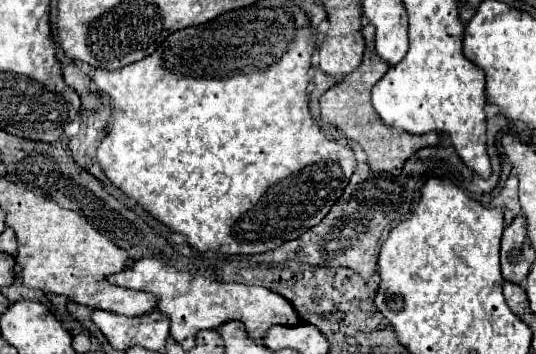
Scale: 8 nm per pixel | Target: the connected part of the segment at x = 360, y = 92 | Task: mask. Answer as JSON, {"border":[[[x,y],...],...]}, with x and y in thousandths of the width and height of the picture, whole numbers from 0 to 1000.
{"border":[[[683,68],[675,79],[679,113],[683,113],[683,147],[679,164],[672,175],[672,186],[653,203],[649,215],[638,220],[638,232],[631,232],[627,243],[619,243],[612,260],[601,266],[597,277],[597,311],[601,311],[601,333],[616,350],[623,350],[631,367],[638,367],[649,390],[664,395],[687,435],[687,469],[698,486],[728,486],[739,475],[739,492],[746,492],[754,458],[761,452],[761,441],[769,441],[776,424],[795,412],[795,384],[784,379],[761,379],[754,367],[731,367],[728,356],[716,356],[716,345],[709,345],[709,328],[694,311],[694,288],[690,288],[690,254],[694,243],[705,232],[705,220],[713,209],[720,209],[724,198],[724,175],[716,175],[701,147],[698,147],[698,102],[701,85],[694,68]]]}

